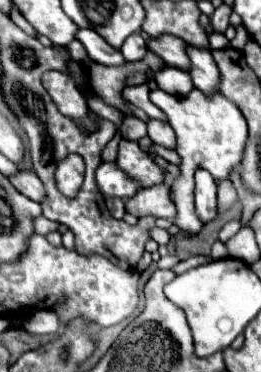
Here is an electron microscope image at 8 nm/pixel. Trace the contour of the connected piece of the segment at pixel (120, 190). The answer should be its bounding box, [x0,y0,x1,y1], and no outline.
[95,162,139,198]

